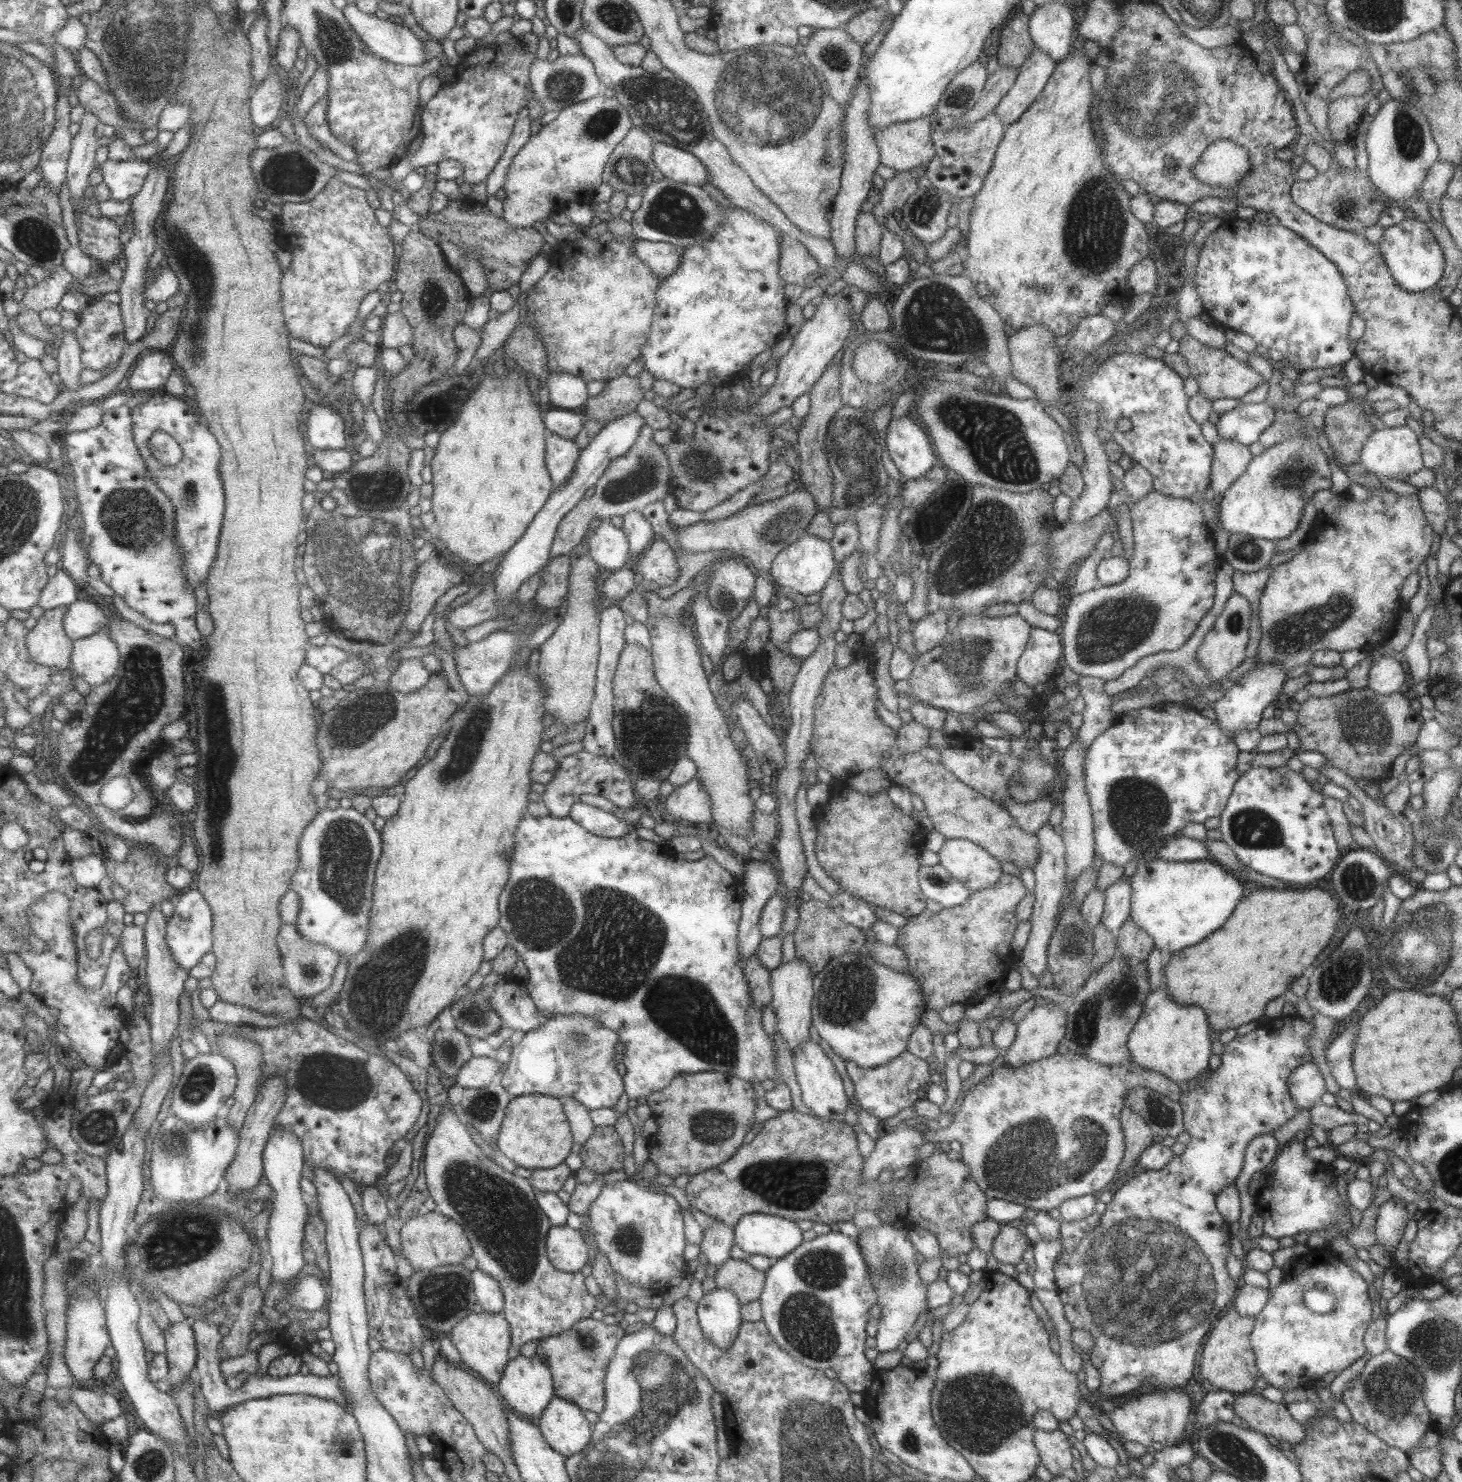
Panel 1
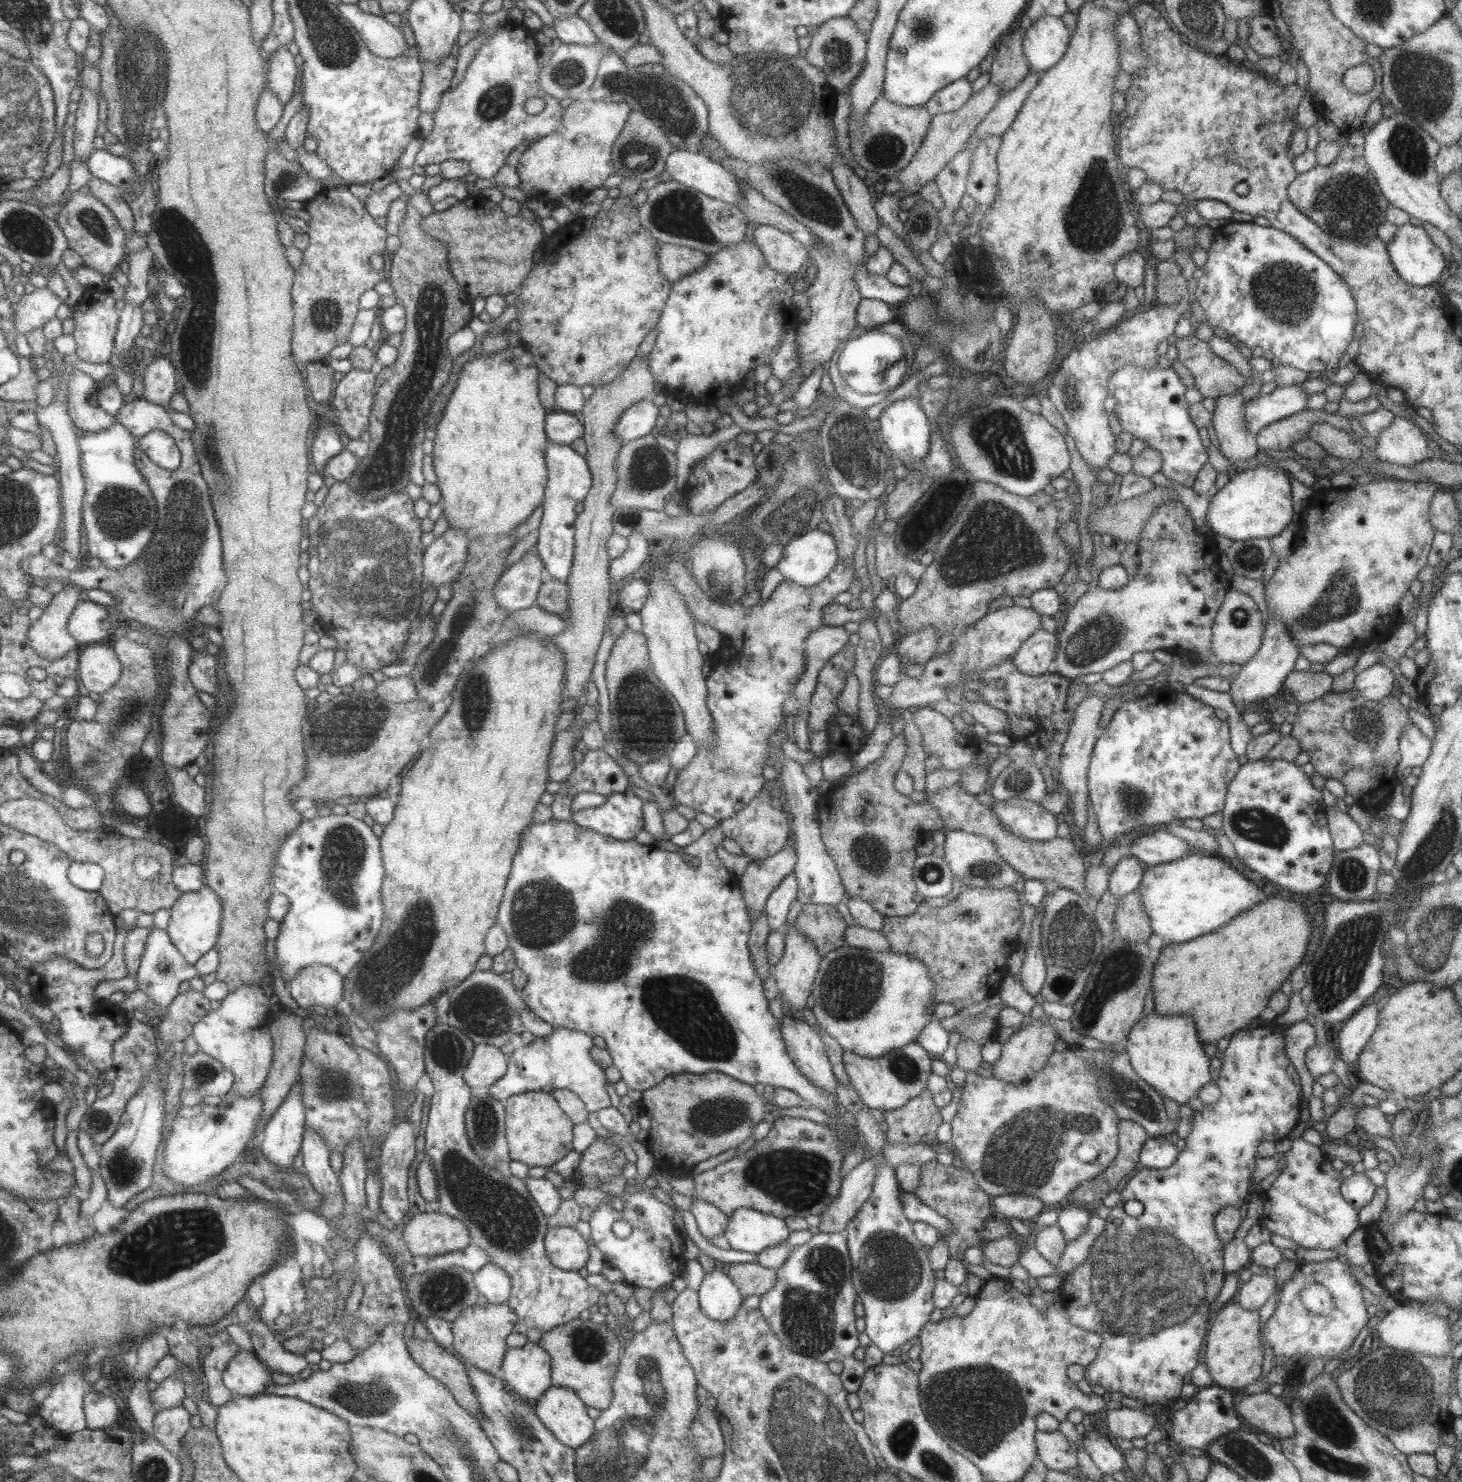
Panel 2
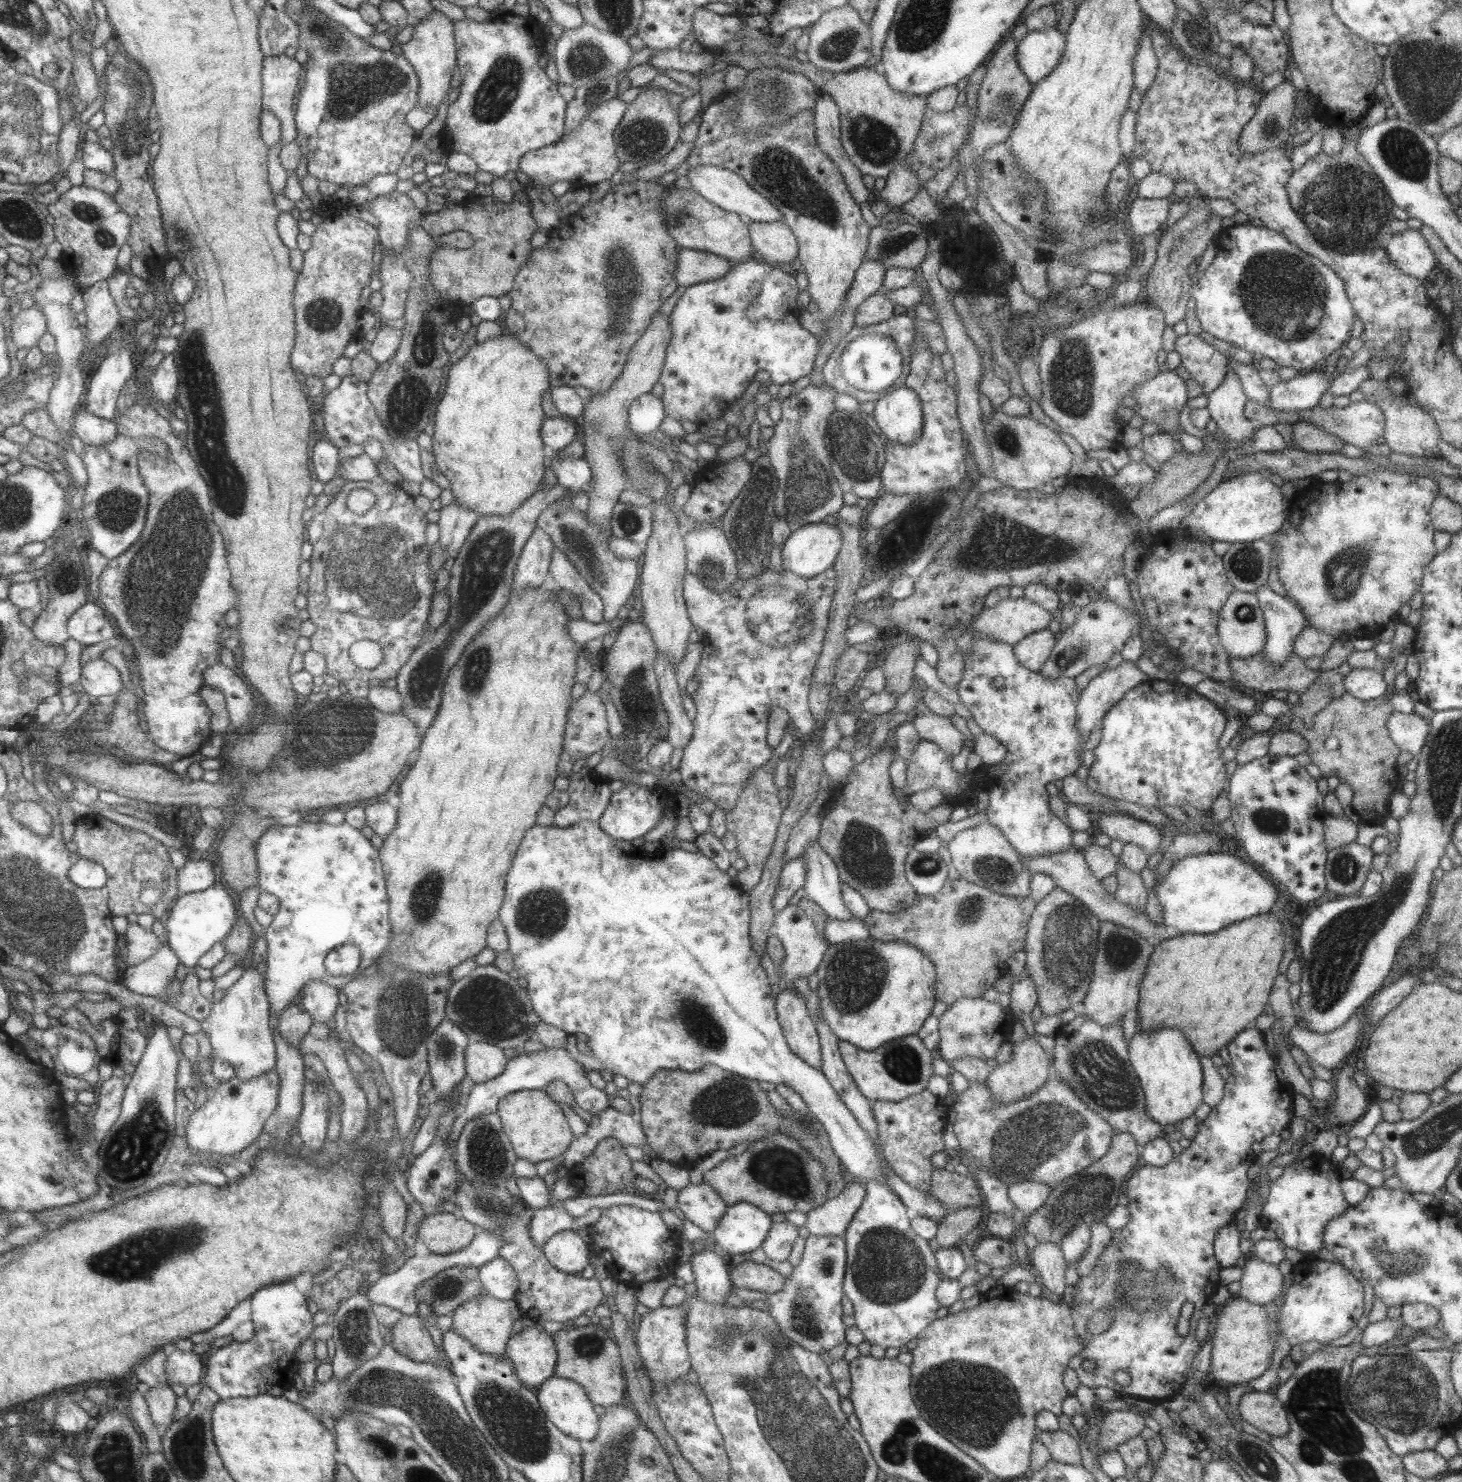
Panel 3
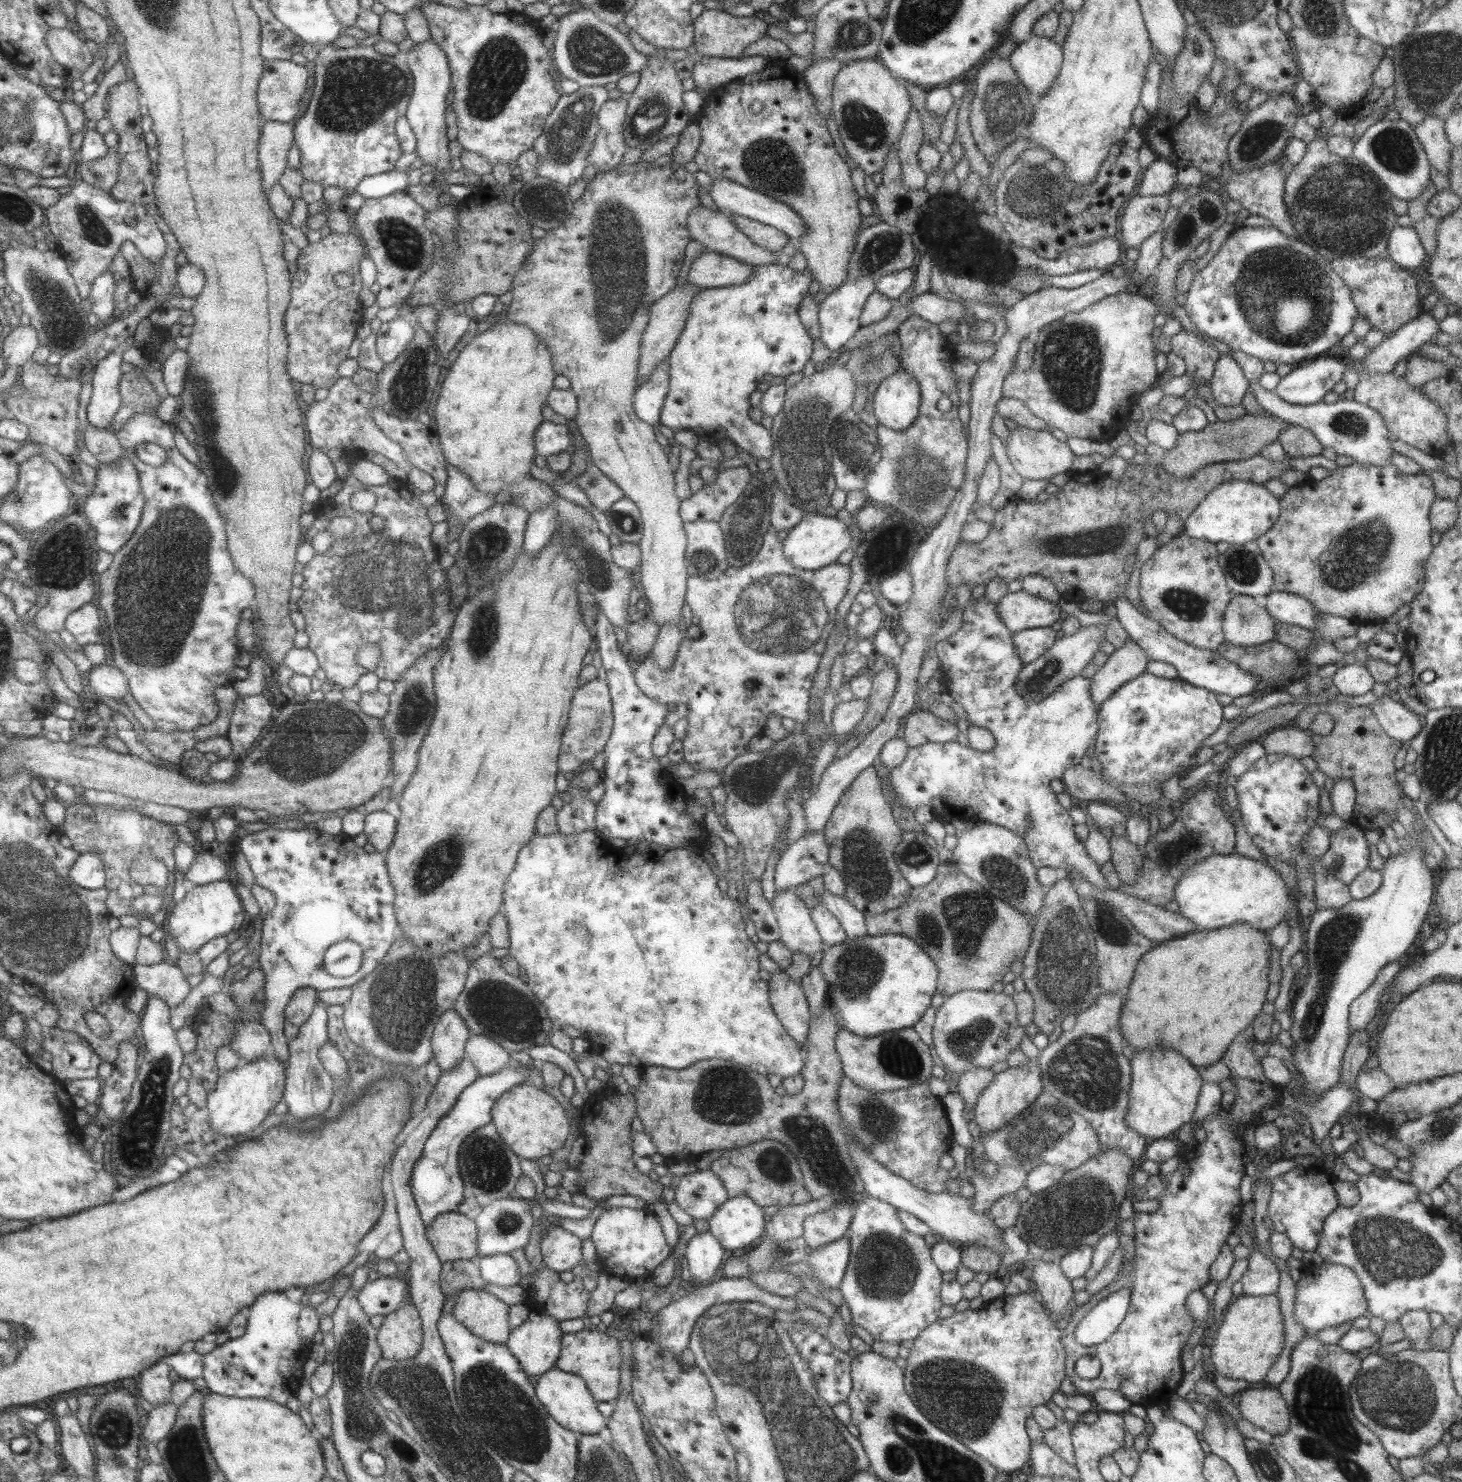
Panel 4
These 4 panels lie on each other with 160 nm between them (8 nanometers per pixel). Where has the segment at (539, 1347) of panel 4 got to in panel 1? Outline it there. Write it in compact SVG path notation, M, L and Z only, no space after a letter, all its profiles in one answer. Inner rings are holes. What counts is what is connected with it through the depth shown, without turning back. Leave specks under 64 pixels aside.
M519 1354L509 1359L503 1368L499 1383L494 1386L494 1391L505 1407L534 1422L540 1418L543 1408L546 1408L549 1400L554 1396L549 1368L536 1354L531 1357Z

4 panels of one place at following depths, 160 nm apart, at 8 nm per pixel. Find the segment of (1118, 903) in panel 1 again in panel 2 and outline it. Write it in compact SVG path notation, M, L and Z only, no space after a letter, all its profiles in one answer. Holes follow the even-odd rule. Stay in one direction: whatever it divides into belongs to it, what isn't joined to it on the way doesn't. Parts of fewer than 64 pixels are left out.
M1129 854L1121 857L1110 872L1108 892L1113 893L1115 900L1119 900L1121 896L1125 896L1139 887L1143 873L1144 870L1139 866L1139 861L1135 856Z

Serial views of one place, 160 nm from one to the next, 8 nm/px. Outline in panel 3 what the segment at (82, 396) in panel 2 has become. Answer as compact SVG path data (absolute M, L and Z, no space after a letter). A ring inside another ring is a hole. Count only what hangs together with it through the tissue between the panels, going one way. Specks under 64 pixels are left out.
M77 412L74 421L74 434L84 442L84 445L107 445L118 436L118 424L116 418L107 420L95 414Z

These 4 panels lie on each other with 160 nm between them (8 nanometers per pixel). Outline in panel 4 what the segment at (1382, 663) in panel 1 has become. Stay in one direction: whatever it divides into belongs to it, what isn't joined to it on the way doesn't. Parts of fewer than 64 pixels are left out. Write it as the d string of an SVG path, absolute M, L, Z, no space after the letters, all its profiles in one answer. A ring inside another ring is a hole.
M1343 664L1335 671L1330 679L1340 694L1347 696L1363 696L1370 692L1374 680L1362 664Z

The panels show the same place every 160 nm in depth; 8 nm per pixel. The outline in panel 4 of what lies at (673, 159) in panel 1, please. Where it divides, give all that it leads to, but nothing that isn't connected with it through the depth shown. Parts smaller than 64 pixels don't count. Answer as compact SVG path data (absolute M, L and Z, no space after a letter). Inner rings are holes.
M712 177L711 179L713 185L709 189L709 195L717 208L719 208L718 211L739 214L739 216L743 216L749 220L755 220L755 222L776 228L794 243L799 241L804 235L803 220L799 220L797 212L791 210L792 208L788 204L771 198L771 196L765 196L762 192L751 190L751 188L747 188L742 184L737 184L733 180Z

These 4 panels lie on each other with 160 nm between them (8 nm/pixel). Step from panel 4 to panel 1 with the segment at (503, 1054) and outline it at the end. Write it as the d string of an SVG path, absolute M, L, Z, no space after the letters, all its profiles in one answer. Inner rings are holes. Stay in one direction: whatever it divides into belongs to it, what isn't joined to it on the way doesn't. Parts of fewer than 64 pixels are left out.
M472 1056L463 1063L454 1081L462 1088L485 1088L501 1069L495 1059Z

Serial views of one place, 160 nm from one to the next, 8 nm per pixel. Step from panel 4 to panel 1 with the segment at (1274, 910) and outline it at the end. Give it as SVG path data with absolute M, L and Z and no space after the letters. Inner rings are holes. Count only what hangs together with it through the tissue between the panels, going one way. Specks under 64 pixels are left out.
M1151 857L1137 864L1130 881L1129 918L1151 936L1154 948L1164 956L1193 946L1217 931L1243 898L1243 884L1238 876L1212 859L1175 862Z

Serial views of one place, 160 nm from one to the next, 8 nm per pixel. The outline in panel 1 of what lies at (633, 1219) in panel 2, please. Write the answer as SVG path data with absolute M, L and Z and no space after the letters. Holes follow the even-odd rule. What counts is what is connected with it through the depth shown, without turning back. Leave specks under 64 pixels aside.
M626 1178L603 1185L586 1214L598 1250L627 1282L645 1290L664 1291L672 1279L688 1275L682 1255L686 1242L681 1209L670 1195L650 1192Z

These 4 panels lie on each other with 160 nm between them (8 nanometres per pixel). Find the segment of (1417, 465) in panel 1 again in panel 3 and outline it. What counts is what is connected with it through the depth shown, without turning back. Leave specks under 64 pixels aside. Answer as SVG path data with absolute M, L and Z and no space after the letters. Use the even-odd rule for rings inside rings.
M1365 395L1364 400L1376 404L1384 417L1385 444L1389 450L1397 454L1413 457L1433 458L1438 455L1438 443L1441 441L1440 432L1435 426L1435 420L1421 409L1419 405L1411 406L1399 399L1378 399L1375 395Z

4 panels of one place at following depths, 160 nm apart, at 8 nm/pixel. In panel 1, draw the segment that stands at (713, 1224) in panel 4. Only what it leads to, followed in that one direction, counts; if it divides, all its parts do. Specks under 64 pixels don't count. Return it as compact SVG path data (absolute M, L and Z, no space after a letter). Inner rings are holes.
M763 1213L743 1215L732 1226L734 1244L747 1255L781 1258L799 1246L802 1231L795 1222Z

